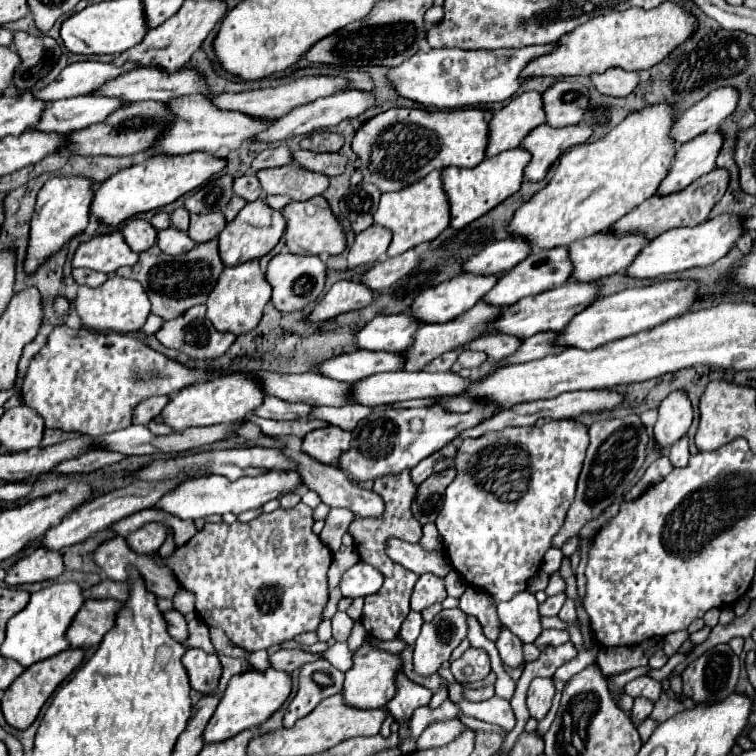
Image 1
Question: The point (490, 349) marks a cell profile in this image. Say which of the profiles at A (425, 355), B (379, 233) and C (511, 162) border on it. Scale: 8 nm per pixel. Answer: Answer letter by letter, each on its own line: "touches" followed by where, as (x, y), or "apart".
A: touches (472, 339)
B: apart
C: apart

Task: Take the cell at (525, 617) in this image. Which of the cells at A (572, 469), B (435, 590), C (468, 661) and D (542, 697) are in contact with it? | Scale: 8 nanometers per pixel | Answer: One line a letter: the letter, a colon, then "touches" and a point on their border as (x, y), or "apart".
A: touches (512, 597)
B: apart
C: apart
D: apart

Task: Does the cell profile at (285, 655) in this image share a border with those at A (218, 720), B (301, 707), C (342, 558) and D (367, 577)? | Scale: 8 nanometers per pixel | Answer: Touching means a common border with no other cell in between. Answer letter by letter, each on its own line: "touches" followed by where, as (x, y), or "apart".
A: touches (279, 669)
B: touches (309, 662)
C: apart
D: apart

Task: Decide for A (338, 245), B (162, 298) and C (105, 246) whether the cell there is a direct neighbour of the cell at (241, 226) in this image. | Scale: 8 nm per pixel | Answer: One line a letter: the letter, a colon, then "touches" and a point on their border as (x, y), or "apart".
A: touches (285, 221)
B: touches (219, 254)
C: apart

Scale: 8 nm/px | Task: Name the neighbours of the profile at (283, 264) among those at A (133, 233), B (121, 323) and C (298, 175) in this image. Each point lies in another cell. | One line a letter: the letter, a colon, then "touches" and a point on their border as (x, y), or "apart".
A: apart
B: apart
C: apart

